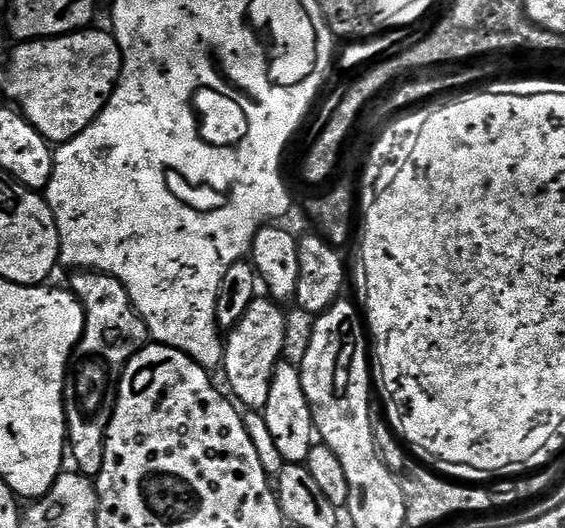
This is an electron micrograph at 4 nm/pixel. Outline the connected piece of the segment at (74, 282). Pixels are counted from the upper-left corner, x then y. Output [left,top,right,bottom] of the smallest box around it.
[63,269,149,476]

